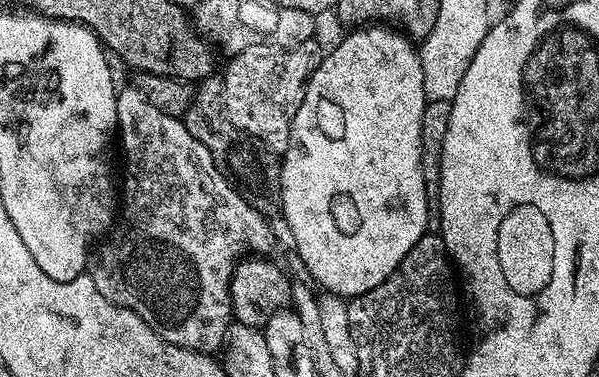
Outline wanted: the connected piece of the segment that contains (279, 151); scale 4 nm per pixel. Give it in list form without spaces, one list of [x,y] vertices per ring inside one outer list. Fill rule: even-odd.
[[[313,39],[293,49],[257,47],[227,58],[228,66],[222,70],[224,114],[235,129],[252,138],[269,154],[282,155],[288,150],[294,115],[302,103],[312,72],[326,56],[318,42]]]

